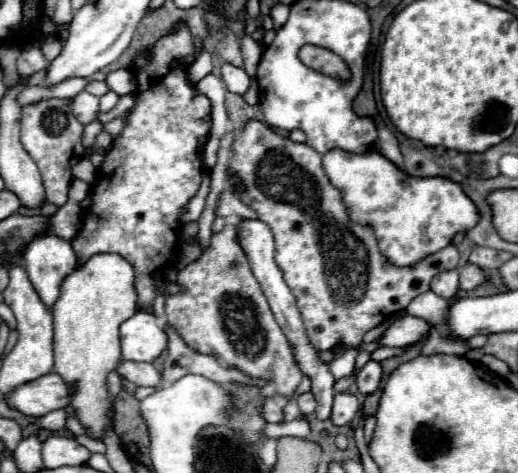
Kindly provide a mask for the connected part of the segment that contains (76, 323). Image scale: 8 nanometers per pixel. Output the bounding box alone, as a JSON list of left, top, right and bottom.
[52,254,136,440]

